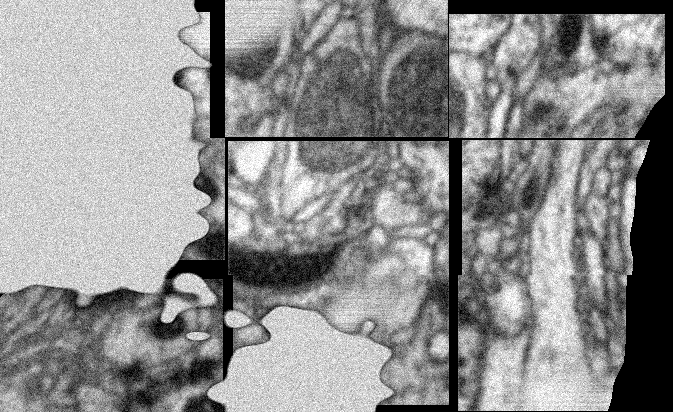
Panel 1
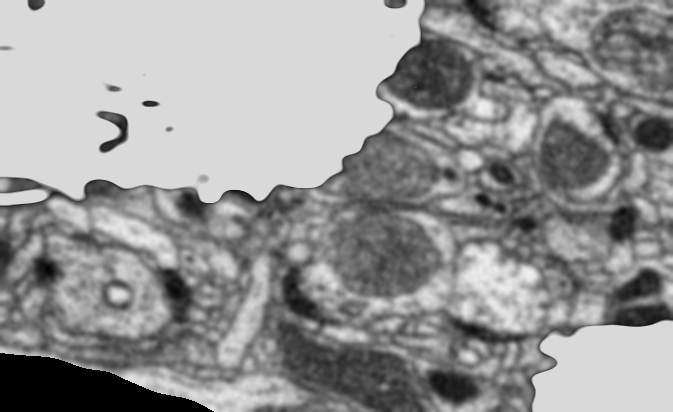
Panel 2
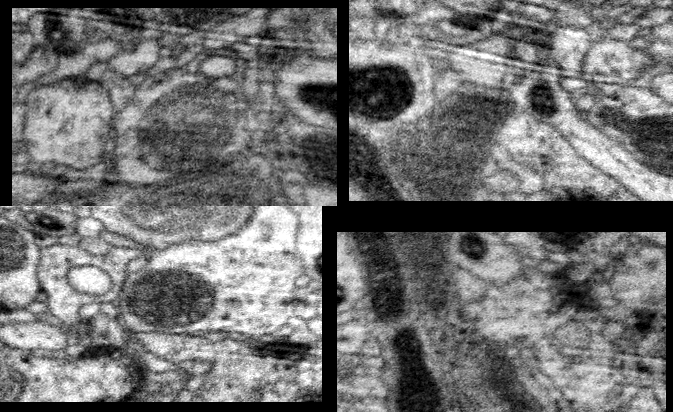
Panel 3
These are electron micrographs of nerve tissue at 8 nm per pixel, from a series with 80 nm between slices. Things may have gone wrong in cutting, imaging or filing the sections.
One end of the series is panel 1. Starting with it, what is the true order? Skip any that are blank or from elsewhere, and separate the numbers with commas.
1, 2, 3

